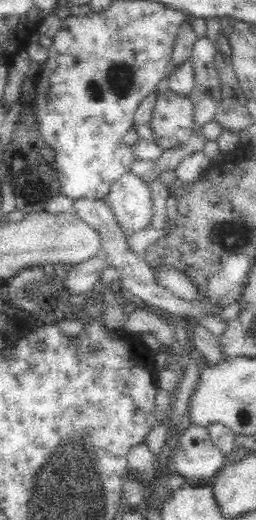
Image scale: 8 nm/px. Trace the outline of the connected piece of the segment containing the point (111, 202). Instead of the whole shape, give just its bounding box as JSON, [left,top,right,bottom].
[103,170,152,236]

